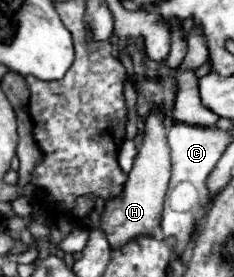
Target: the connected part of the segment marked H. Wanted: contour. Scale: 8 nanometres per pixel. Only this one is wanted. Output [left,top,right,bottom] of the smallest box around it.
[100,104,170,248]

